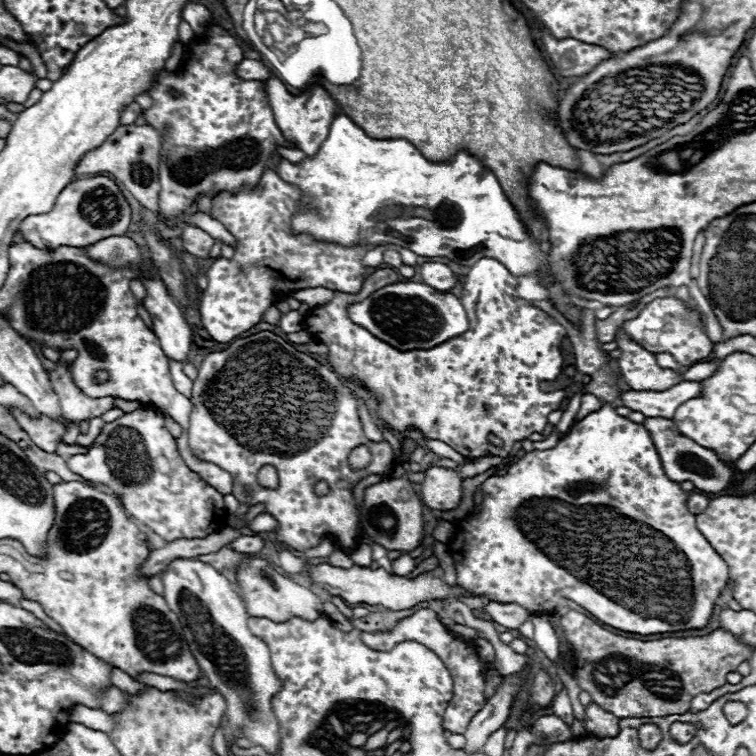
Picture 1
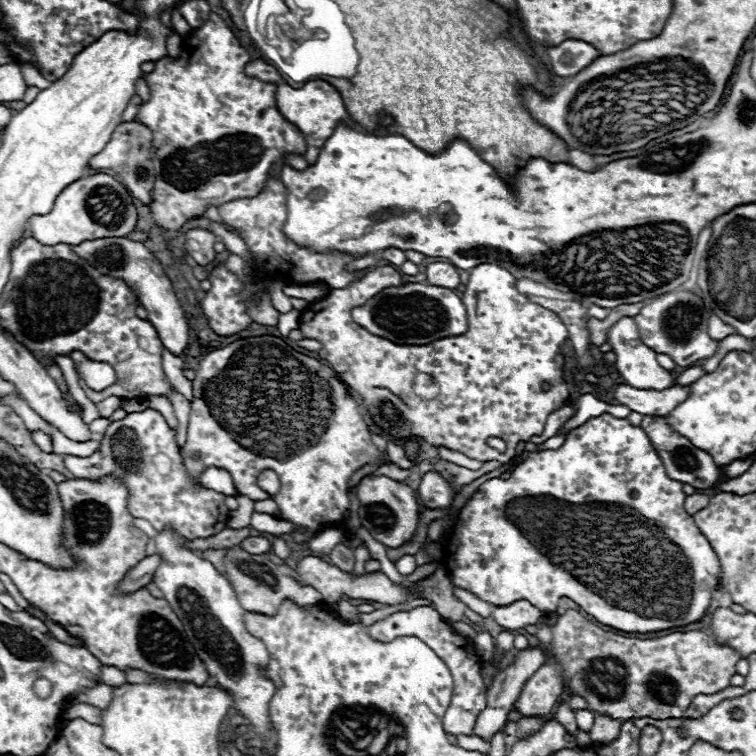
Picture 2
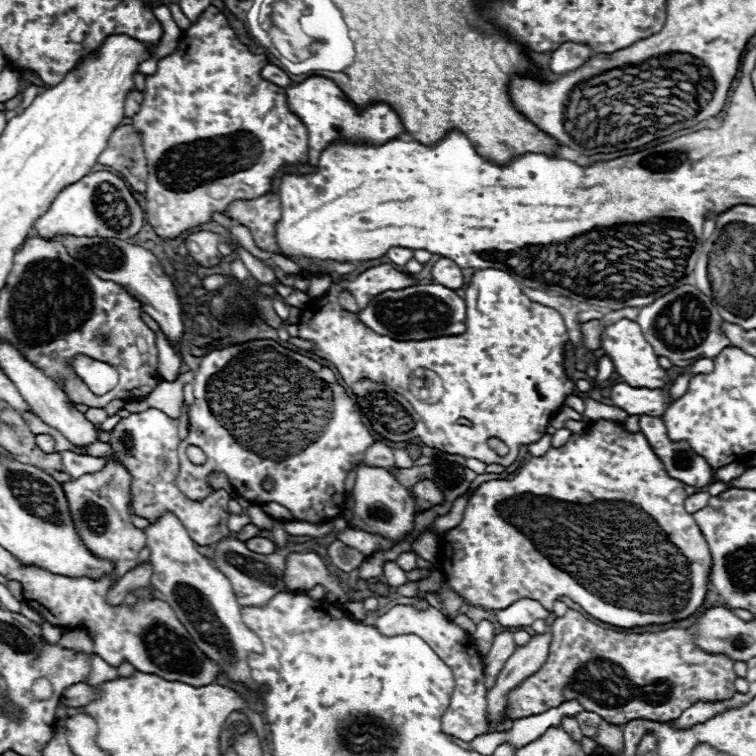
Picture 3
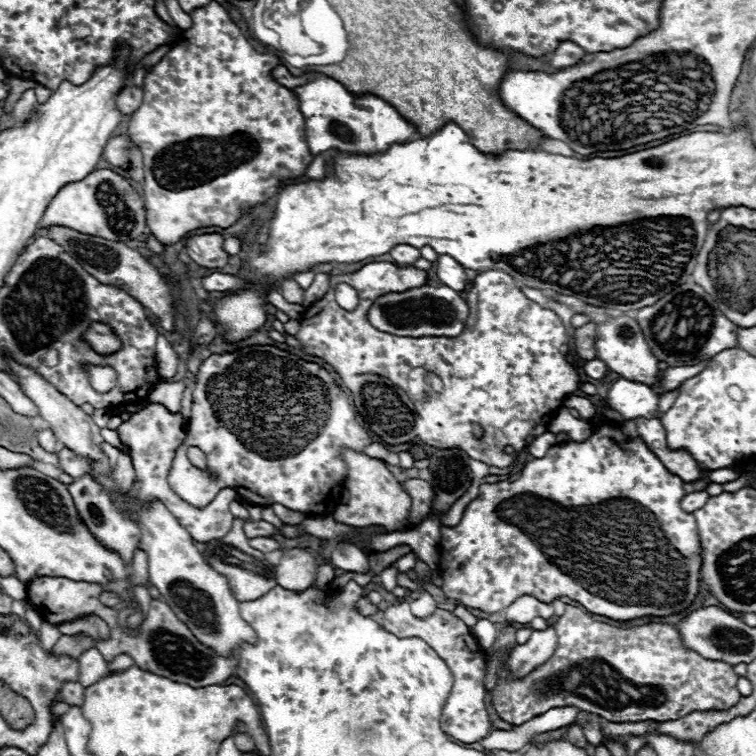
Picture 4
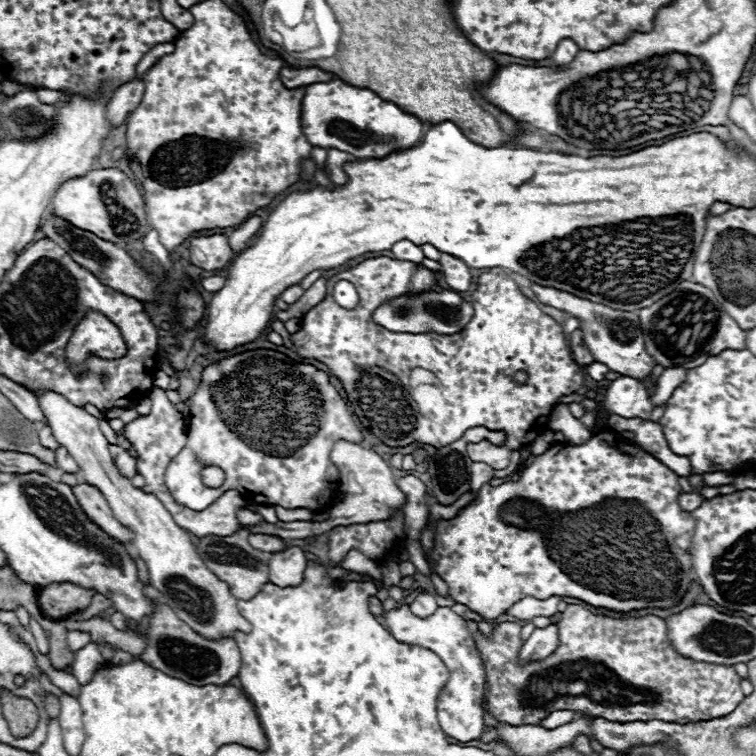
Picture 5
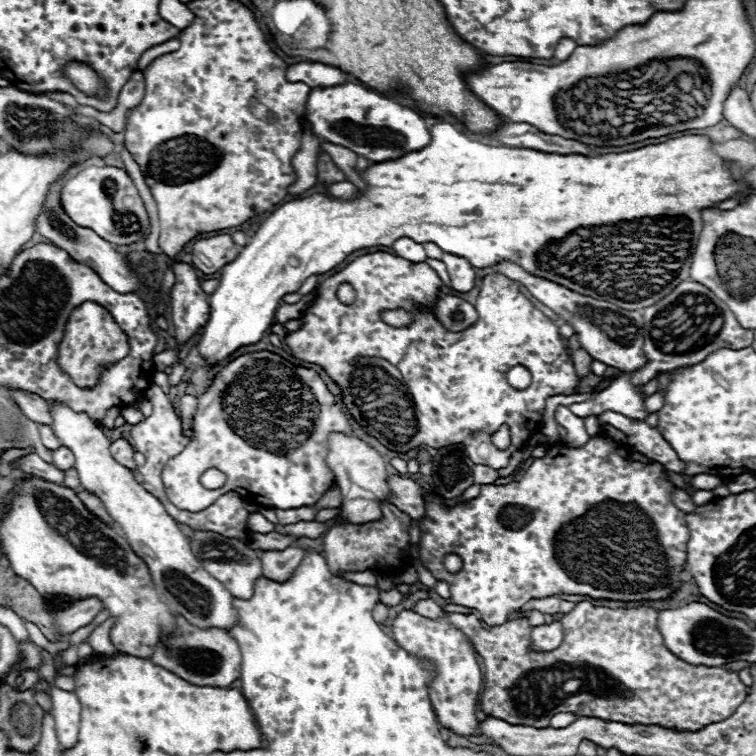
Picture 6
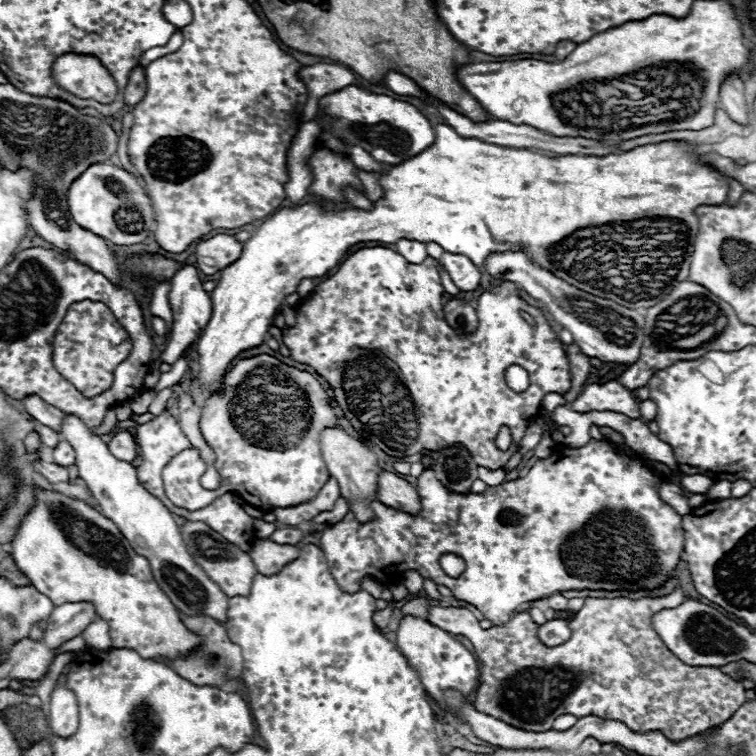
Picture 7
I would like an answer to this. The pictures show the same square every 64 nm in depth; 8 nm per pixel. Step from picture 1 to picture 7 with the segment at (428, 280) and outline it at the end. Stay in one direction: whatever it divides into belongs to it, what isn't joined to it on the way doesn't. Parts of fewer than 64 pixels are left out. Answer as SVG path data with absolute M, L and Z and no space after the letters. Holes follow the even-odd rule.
M444 252L440 262L446 266L450 278L454 280L454 284L462 292L478 290L478 286L480 286L480 270L478 270L478 266L470 258L466 258L462 254Z

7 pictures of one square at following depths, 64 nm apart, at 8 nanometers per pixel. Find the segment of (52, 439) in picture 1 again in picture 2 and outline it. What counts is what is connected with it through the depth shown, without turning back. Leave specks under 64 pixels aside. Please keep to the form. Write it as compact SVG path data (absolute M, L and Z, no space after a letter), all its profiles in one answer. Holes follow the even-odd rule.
M32 432L32 440L36 442L36 446L40 448L40 450L44 450L44 452L52 452L52 436L48 436L48 434L44 434L44 432Z

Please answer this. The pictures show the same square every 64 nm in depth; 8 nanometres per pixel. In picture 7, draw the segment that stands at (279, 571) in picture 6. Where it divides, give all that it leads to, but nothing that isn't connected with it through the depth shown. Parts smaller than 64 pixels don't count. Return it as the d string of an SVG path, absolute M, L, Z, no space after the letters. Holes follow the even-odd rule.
M258 538L250 550L250 558L260 574L276 574L286 562L298 556L298 548L290 544L276 544L268 538Z

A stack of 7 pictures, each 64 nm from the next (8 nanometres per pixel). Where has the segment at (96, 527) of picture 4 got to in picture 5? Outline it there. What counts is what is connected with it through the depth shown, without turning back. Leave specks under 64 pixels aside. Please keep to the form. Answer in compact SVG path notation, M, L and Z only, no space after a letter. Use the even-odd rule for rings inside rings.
M86 483L78 484L72 488L80 508L84 508L86 516L100 524L100 528L104 528L104 532L108 532L110 536L116 536L116 540L124 540L124 544L128 544L132 540L132 532L128 532L128 528L124 528L114 516L112 510L108 508L108 502L104 500L102 493L97 488L92 488Z

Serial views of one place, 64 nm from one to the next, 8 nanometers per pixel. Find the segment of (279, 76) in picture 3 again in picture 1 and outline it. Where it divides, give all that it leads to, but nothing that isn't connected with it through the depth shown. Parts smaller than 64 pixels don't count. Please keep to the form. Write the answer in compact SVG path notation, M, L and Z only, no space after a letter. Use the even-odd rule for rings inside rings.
M242 60L236 72L244 80L260 80L260 82L274 76L274 72L270 68L266 68L260 60Z

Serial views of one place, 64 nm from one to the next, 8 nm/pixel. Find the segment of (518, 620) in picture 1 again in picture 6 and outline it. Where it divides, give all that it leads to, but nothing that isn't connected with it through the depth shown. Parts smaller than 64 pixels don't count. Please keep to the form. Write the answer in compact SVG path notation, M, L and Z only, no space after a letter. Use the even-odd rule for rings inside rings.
M548 596L548 598L540 598L540 600L528 600L520 610L522 612L530 612L530 610L540 610L544 614L556 614L560 612L560 598L558 596Z

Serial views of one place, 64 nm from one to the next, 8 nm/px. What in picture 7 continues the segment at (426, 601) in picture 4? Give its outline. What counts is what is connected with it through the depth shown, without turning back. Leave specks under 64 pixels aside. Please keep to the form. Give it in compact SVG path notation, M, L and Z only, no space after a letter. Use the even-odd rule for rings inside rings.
M681 587L666 596L644 596L640 600L632 600L630 596L588 598L568 620L569 626L572 626L572 638L558 648L550 648L538 640L536 622L528 612L518 612L502 626L494 626L490 630L482 630L474 614L464 606L430 606L428 620L452 634L462 634L472 642L474 654L480 662L480 680L472 700L478 712L530 732L550 730L554 720L562 714L574 714L578 718L594 714L602 720L620 720L634 732L660 730L672 742L680 742L724 724L746 700L746 690L740 682L734 682L718 668L684 664L666 648L652 628L652 614L660 608L682 604L684 600Z

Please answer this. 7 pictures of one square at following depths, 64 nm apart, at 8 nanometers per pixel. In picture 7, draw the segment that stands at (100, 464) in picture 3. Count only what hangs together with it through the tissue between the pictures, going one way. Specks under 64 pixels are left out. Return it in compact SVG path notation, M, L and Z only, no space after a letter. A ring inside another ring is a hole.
M66 440L58 442L58 446L54 448L54 462L56 464L64 464L68 468L68 466L74 464L74 460L76 460L74 458L74 448Z

